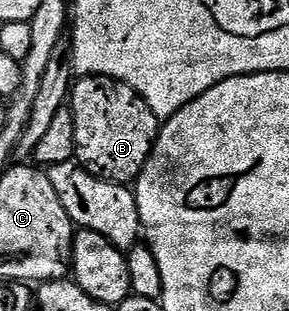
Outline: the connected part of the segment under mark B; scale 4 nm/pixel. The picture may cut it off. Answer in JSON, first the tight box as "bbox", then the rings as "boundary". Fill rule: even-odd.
{"bbox":[69,74,161,183],"boundary":[[[100,74],[83,76],[72,85],[69,105],[75,125],[75,158],[83,169],[107,182],[134,183],[159,138],[161,119],[129,84]]]}

